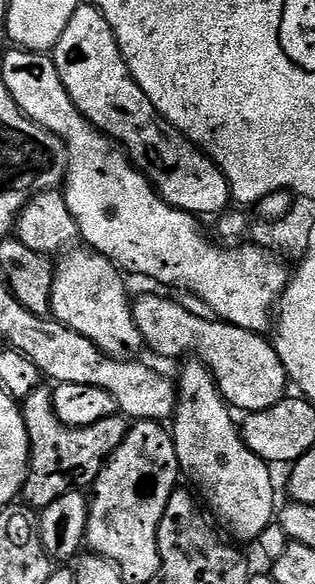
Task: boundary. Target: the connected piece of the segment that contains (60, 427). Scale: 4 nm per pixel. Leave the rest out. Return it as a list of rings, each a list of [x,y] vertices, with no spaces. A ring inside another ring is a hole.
[[[33,387],[20,403],[28,434],[28,475],[24,478],[22,495],[36,509],[43,509],[62,493],[73,490],[83,475],[95,476],[108,456],[122,445],[129,428],[119,414],[108,415],[85,427],[71,427],[53,413],[51,398],[46,397],[42,387]]]

